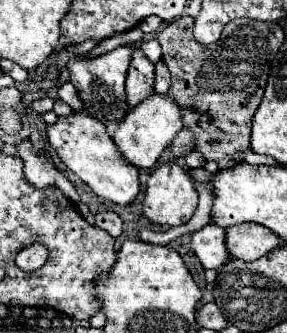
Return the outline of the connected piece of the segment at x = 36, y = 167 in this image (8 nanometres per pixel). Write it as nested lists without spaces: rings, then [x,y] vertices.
[[[29,156],[25,160],[25,176],[29,182],[33,182],[37,188],[43,188],[47,184],[57,184],[57,188],[71,200],[71,202],[81,202],[81,196],[79,192],[75,190],[75,186],[59,172],[54,164],[49,159],[39,158],[35,156]]]

